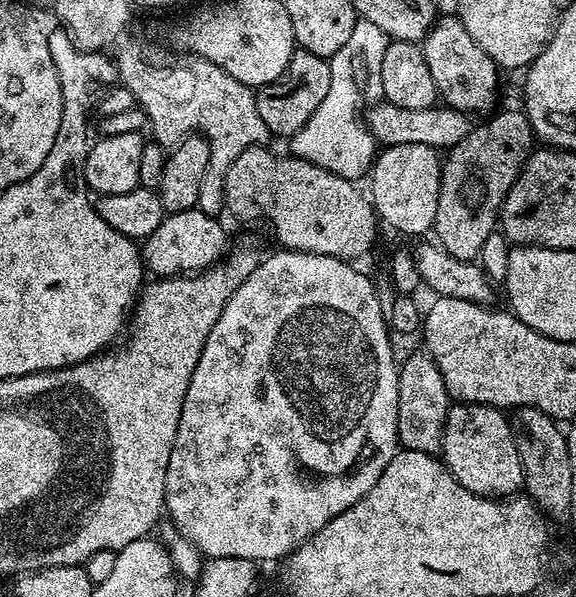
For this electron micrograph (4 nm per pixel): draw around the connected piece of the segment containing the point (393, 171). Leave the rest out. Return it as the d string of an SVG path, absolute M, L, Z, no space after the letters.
M394 145L384 147L370 168L370 198L381 224L389 223L404 235L424 237L432 231L434 213L438 213L441 156L437 148L426 145Z

